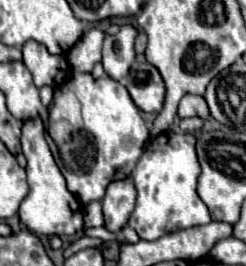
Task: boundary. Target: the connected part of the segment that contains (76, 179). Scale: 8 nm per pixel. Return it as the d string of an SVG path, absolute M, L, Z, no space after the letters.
M74 73L70 81L58 89L58 93L72 93L82 103L82 127L72 131L64 139L64 145L50 145L56 163L68 183L68 191L72 191L82 205L102 201L106 187L112 181L130 177L144 153L150 131L140 115L140 109L128 95L128 89L106 75L102 79L92 79L90 73Z

